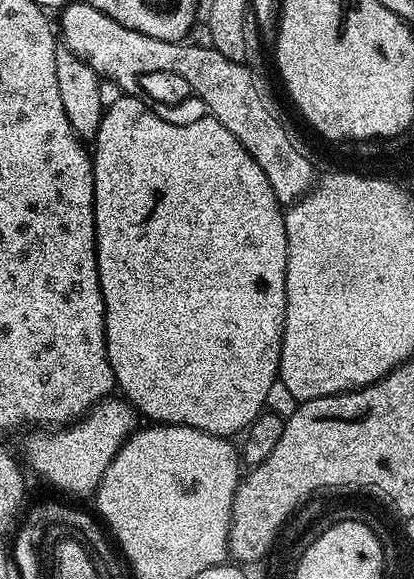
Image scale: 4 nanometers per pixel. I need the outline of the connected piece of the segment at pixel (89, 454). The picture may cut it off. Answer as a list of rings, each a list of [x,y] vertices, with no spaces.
[[[105,399],[96,404],[95,409],[91,409],[87,415],[80,418],[78,423],[63,426],[62,431],[36,431],[28,441],[28,450],[25,451],[23,460],[32,464],[32,469],[40,473],[44,481],[49,481],[56,489],[65,489],[68,493],[88,493],[95,494],[96,488],[100,486],[102,475],[106,467],[110,467],[112,457],[118,450],[123,447],[133,432],[132,417],[133,410],[127,401],[123,399]]]

